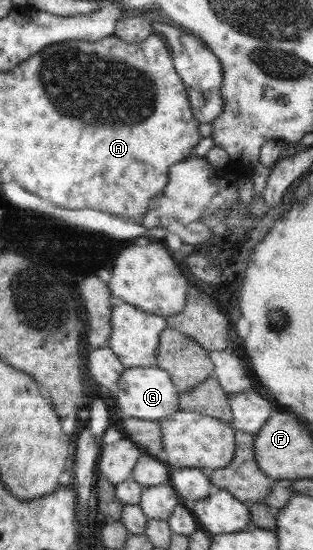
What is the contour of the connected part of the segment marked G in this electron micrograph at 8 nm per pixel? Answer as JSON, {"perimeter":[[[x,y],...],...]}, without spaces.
{"perimeter":[[[156,365],[140,368],[125,368],[118,377],[117,387],[113,390],[119,411],[127,413],[127,417],[159,421],[164,417],[179,411],[179,391],[172,381],[172,377],[164,369]]]}

